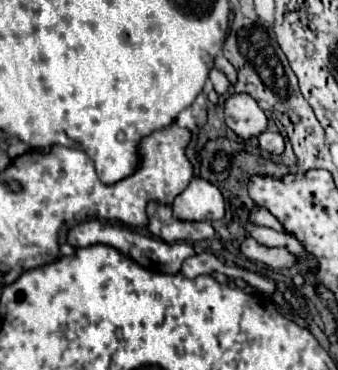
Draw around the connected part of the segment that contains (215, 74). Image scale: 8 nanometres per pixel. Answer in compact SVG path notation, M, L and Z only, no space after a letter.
M213 69L209 79L211 79L211 83L213 83L213 89L215 89L219 95L223 95L223 93L229 89L229 79L227 79L225 73L221 73L219 69Z

